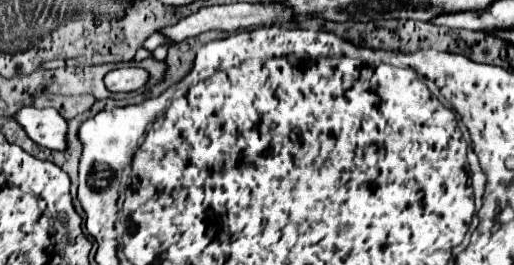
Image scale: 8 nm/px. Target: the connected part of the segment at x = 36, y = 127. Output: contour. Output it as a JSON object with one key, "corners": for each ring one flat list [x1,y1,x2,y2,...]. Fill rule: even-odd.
{"corners":[[24,107,18,111,16,121,22,123,28,137,36,141,38,145,54,151,66,151,68,141,68,123,56,109,36,109,36,107]]}

